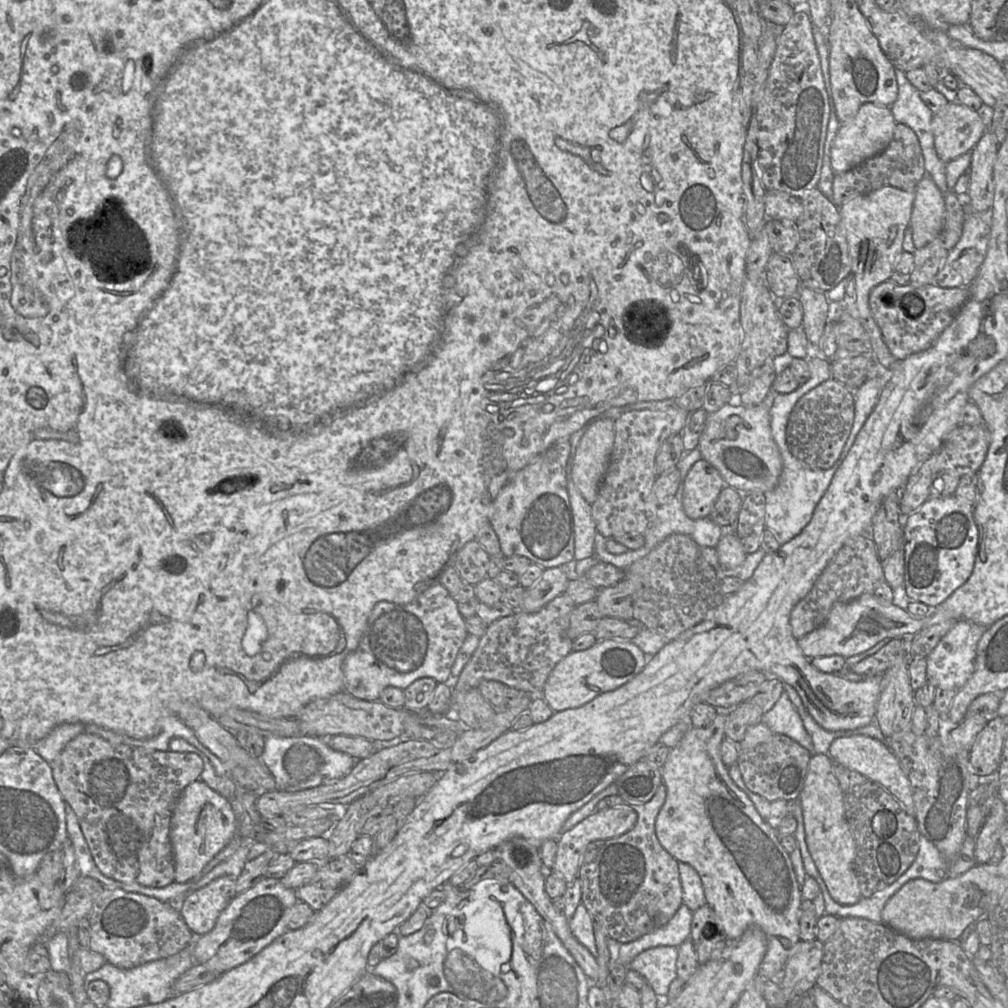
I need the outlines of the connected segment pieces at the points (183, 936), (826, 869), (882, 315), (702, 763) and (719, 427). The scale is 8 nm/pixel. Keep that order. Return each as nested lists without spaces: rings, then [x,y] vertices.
[[[104,888],[94,902],[88,919],[88,949],[102,954],[107,963],[123,969],[175,955],[193,944],[196,938],[180,912],[169,903],[121,889]]]
[[[828,754],[812,755],[798,800],[802,806],[806,844],[827,891],[840,905],[856,904],[862,898],[854,871],[856,842],[845,817],[843,793]]]
[[[888,279],[871,290],[869,307],[889,351],[897,361],[901,361],[931,347],[953,322],[969,296],[969,287],[944,288],[936,283],[898,285]]]
[[[717,714],[705,727],[695,728],[690,726],[677,746],[670,749],[668,757],[661,768],[662,783],[666,787],[666,798],[656,817],[655,833],[661,846],[674,859],[678,862],[684,862],[691,865],[697,871],[702,881],[707,904],[714,910],[727,940],[736,940],[740,938],[748,928],[753,926],[759,927],[765,933],[767,937],[767,950],[759,966],[757,975],[770,980],[779,981],[792,947],[800,941],[799,913],[800,905],[803,900],[801,886],[797,881],[790,854],[781,845],[777,830],[772,828],[768,822],[759,815],[752,801],[730,778],[728,767],[724,765],[721,759],[720,746],[723,739],[725,739],[726,720],[726,715]]]
[[[771,391],[759,405],[753,407],[745,405],[732,406],[727,403],[718,411],[707,414],[705,428],[698,446],[702,458],[719,471],[726,485],[741,493],[754,491],[767,493],[772,491],[779,481],[783,462],[770,426],[770,411],[776,395],[777,393]]]

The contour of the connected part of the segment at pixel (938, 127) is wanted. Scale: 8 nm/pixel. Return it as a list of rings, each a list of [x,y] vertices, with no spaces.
[[[948,103],[933,115],[931,128],[939,158],[948,163],[971,153],[988,126],[986,118],[961,103]]]

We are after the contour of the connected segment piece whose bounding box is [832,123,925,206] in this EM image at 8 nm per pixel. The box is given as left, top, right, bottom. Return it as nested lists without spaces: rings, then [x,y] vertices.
[[[896,123],[893,138],[883,152],[861,162],[849,171],[834,175],[832,202],[836,206],[841,206],[856,196],[871,193],[884,186],[913,192],[924,175],[924,157],[917,135],[907,125]]]

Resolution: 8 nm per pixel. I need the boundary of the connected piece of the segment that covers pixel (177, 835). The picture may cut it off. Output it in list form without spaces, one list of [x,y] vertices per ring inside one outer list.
[[[198,779],[186,786],[178,797],[170,821],[170,840],[175,879],[186,883],[197,879],[204,867],[231,841],[238,821],[230,802]]]

